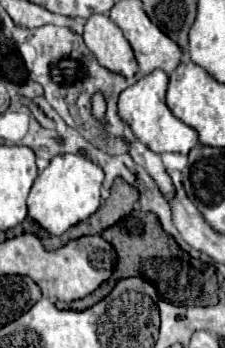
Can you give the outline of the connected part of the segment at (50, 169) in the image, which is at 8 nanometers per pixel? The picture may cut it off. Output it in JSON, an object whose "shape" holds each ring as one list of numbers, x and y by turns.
{"shape":[[60,154,50,160,46,170,38,174,28,196,28,216,54,236,64,234,70,226,92,216,100,206,100,186,104,172,92,160,80,154]]}

